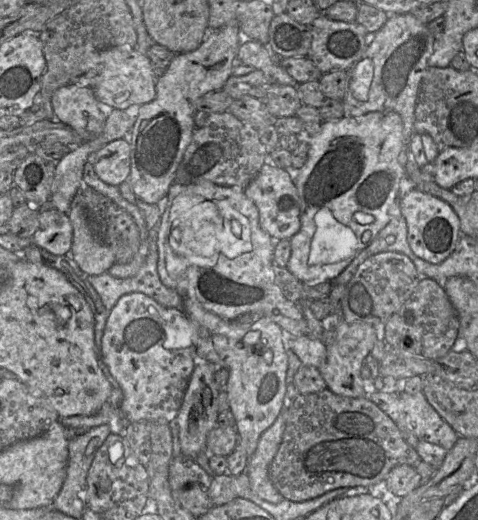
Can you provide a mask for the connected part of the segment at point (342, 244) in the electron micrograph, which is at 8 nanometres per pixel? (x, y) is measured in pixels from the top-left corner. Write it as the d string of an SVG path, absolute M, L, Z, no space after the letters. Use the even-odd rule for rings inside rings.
M363 113L359 115L347 115L347 117L340 117L334 121L325 122L320 130L313 136L306 136L309 142L308 157L305 164L300 170L292 170L291 175L295 181L299 195L300 203L300 230L291 237L291 256L288 261L287 269L305 286L312 286L325 281L334 280L351 262L352 260L367 246L362 242L362 235L364 232L370 232L371 240L375 239L380 230L382 230L390 221L389 209L395 201L400 184L405 173L405 154L407 152L407 143L404 135L403 125L398 119L377 119L371 114ZM361 212L373 217L370 224L360 224L354 221L355 213Z

